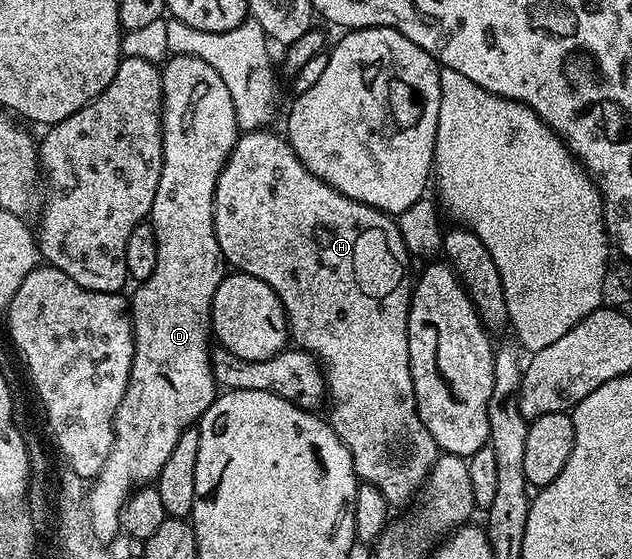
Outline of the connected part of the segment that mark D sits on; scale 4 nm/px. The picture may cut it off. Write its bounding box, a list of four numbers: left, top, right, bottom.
[87,55,238,543]

